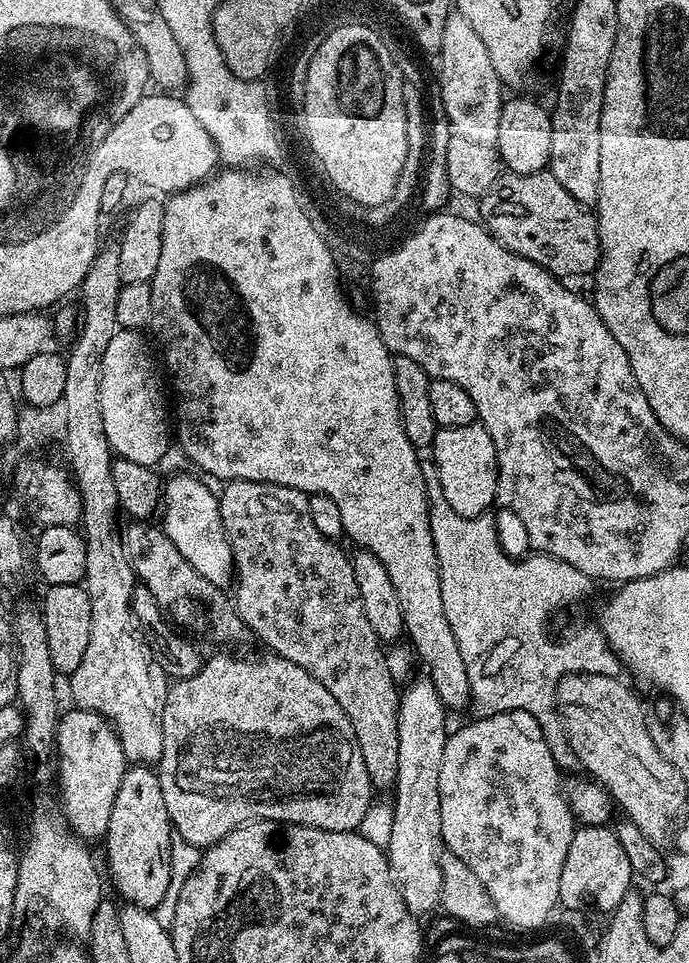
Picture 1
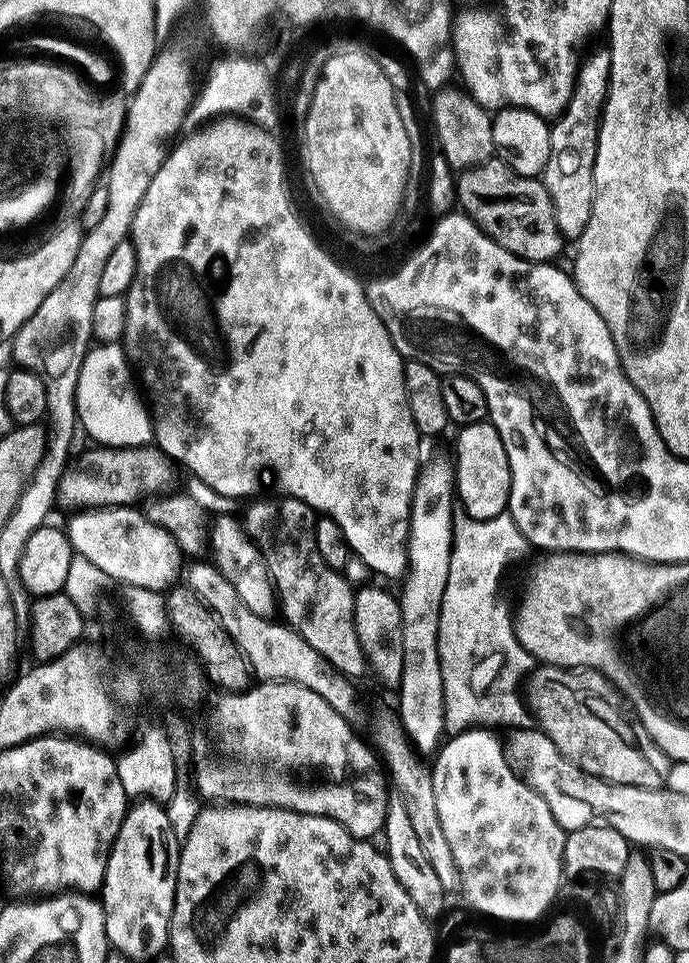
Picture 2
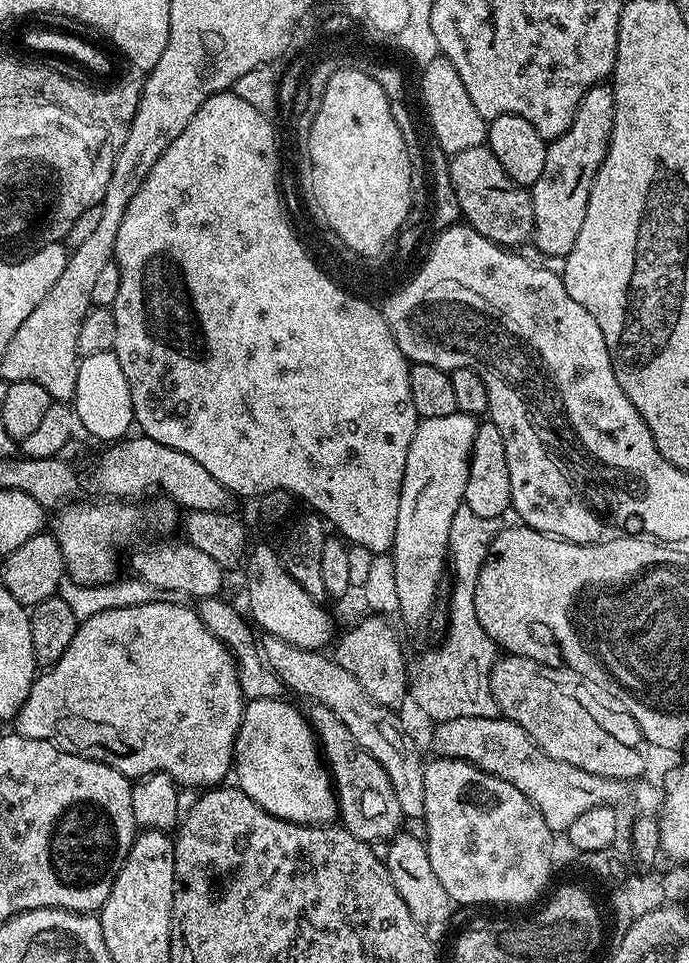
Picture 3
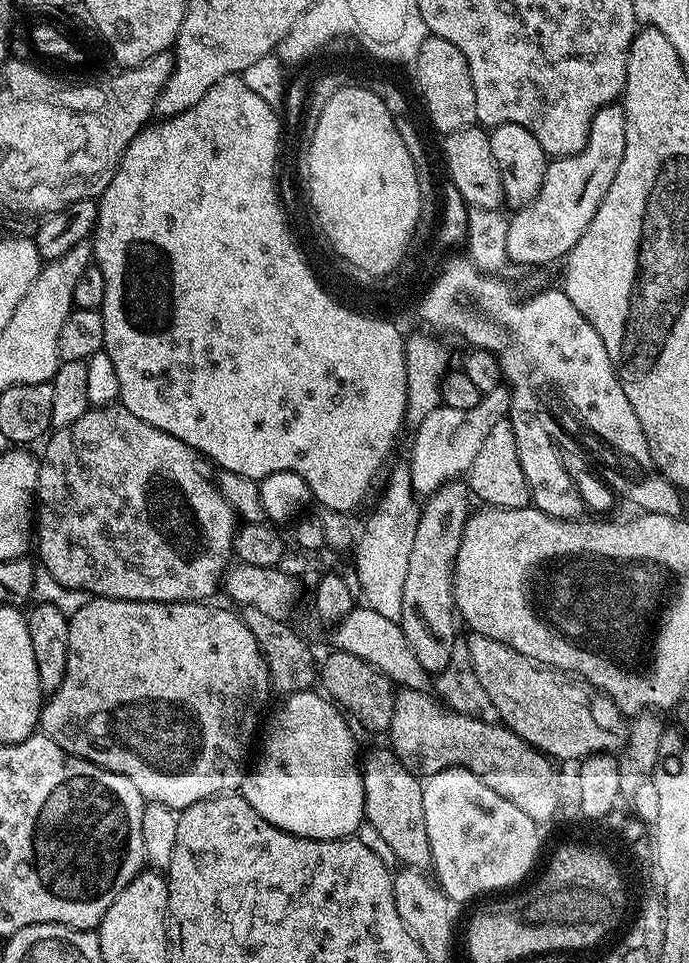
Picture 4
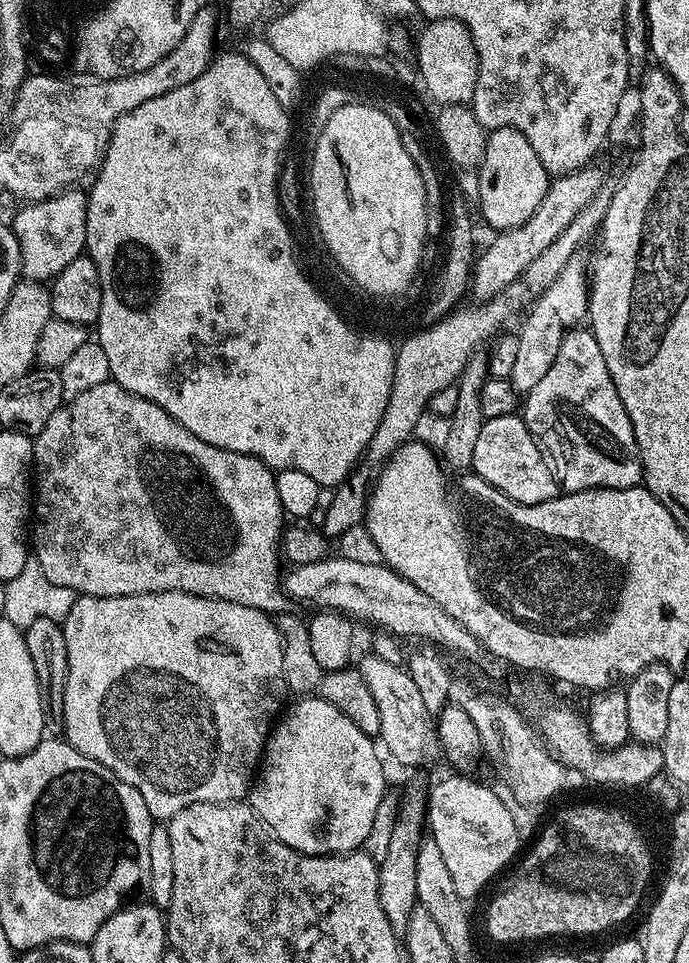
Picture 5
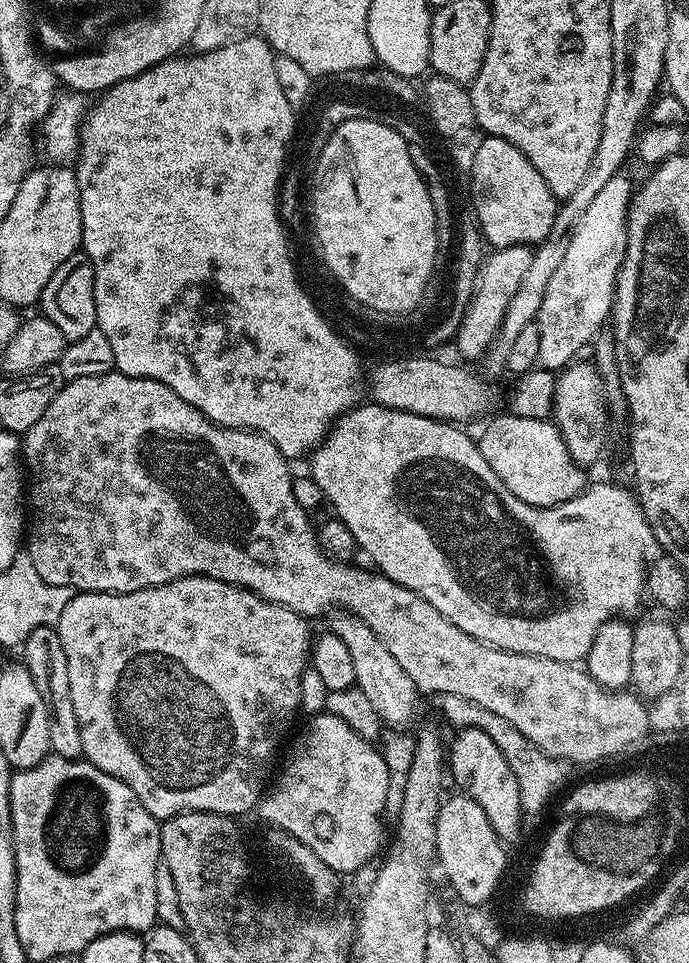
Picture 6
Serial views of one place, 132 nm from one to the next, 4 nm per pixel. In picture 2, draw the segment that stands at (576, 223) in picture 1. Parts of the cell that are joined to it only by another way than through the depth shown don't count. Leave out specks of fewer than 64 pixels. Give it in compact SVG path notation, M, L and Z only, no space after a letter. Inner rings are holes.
M499 158L463 169L456 176L456 199L463 215L469 216L485 236L523 260L555 261L560 247L566 244L556 225L554 206L543 179L520 176Z

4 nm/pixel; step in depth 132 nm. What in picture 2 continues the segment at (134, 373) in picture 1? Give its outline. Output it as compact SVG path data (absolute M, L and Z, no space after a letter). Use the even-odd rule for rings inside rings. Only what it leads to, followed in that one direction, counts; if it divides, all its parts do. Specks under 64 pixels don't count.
M97 343L89 347L84 355L82 370L78 374L76 415L79 427L86 428L96 439L97 445L110 448L140 448L153 443L152 418L141 393L138 388L136 393L135 387L137 388L133 369L119 343Z

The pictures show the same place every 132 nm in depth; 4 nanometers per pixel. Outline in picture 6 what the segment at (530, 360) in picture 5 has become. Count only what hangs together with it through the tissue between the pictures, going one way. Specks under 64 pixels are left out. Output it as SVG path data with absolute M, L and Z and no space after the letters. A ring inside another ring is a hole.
M625 173L616 174L590 202L571 235L569 249L550 278L534 321L539 326L537 363L543 369L558 372L566 368L577 357L575 355L584 346L589 347L605 327L611 315L617 272L628 245L628 207L633 195L634 183Z

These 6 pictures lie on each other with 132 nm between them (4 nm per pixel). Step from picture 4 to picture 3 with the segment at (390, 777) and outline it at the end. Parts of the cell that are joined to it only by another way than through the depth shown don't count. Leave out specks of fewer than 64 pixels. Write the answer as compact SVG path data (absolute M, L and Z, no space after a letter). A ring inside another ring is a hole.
M318 706L314 710L314 716L311 716L310 720L318 735L322 754L336 789L338 816L343 827L365 842L388 840L397 835L402 828L400 823L405 817L402 806L398 806L394 786L390 786L390 778L386 778L386 770L382 770L376 759L366 750L362 750L358 742L354 742L354 734L350 734L350 730L342 726L330 709Z

